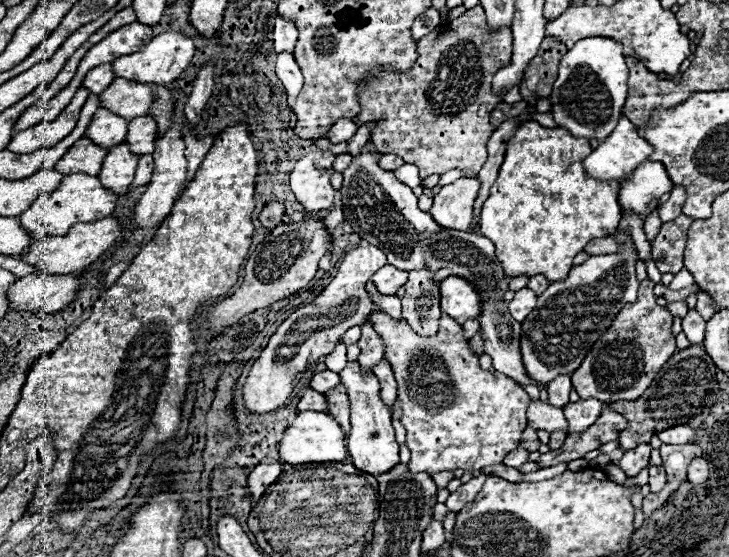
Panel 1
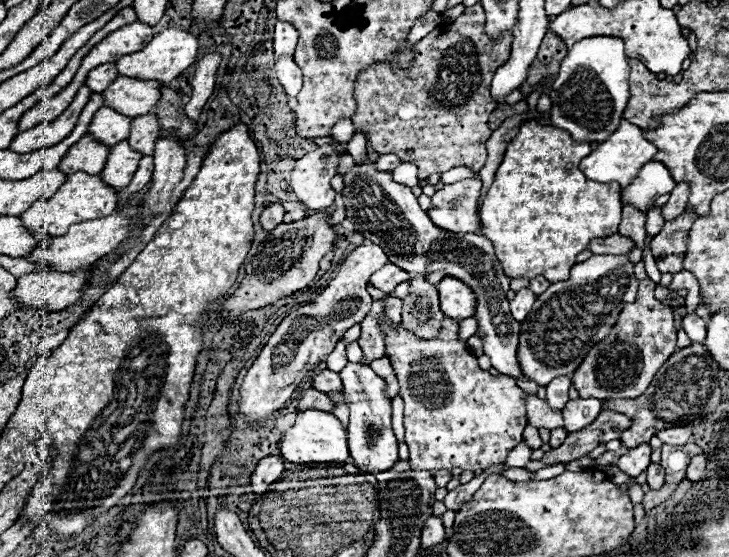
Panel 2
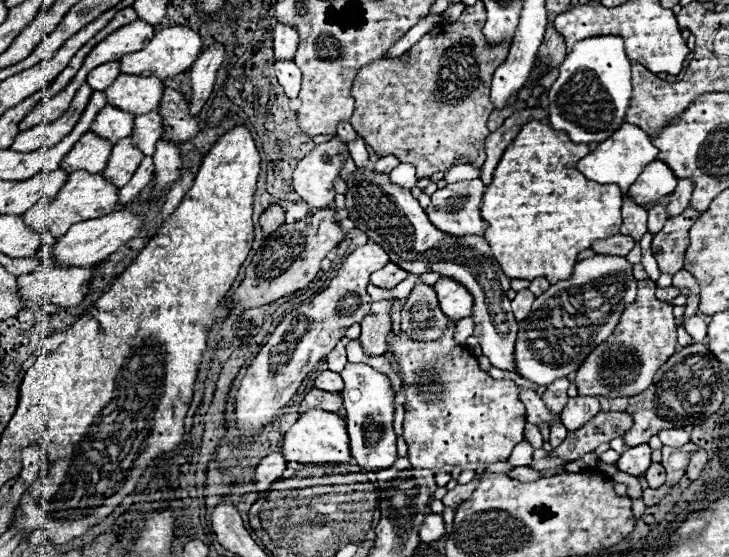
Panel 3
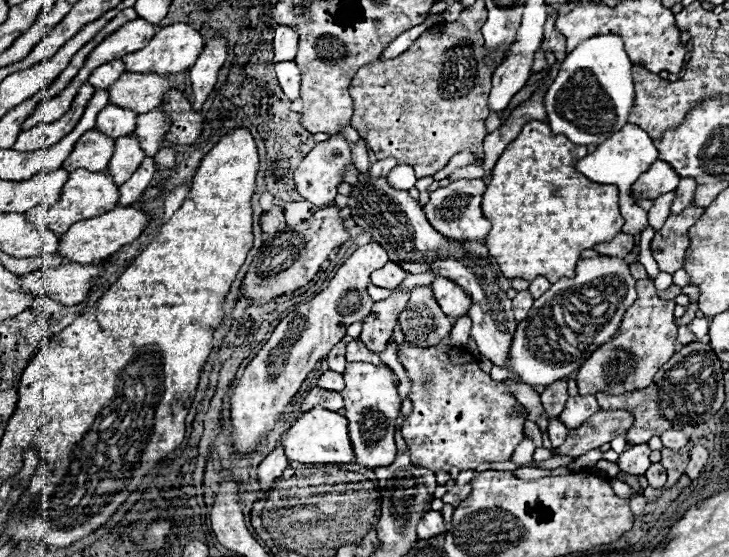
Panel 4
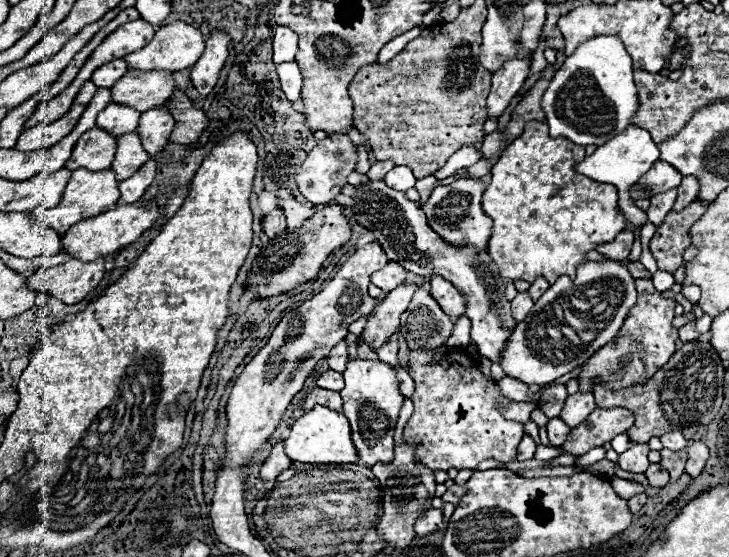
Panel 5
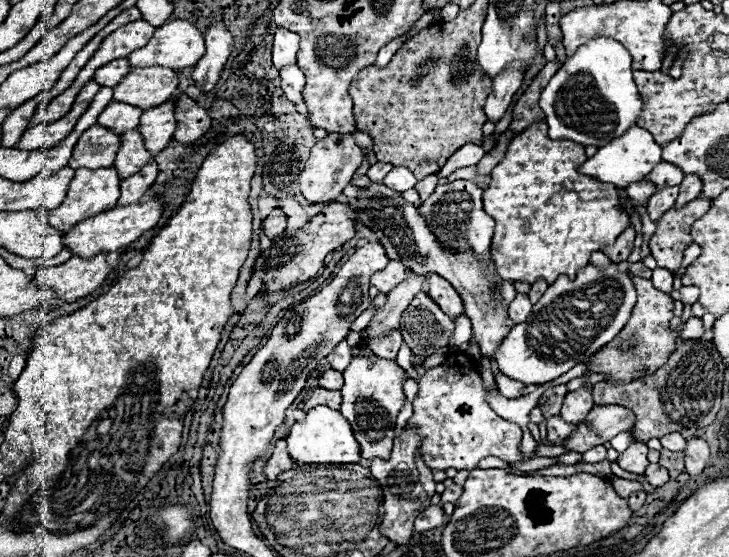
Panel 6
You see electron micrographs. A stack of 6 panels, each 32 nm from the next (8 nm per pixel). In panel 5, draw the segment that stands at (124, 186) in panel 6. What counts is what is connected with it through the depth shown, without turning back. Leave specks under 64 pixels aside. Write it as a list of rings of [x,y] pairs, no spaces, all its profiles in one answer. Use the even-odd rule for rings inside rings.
[[[148,160],[134,176],[130,176],[124,182],[120,182],[118,206],[126,206],[126,204],[138,202],[142,198],[142,194],[146,192],[146,188],[152,184],[154,176],[156,176],[156,162]]]

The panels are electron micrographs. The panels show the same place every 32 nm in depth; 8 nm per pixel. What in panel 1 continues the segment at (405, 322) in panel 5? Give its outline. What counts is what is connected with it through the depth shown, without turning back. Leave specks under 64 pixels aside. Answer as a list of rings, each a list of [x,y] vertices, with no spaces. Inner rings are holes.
[[[410,272],[402,298],[402,318],[420,336],[434,336],[440,324],[440,288],[432,282],[434,272]]]

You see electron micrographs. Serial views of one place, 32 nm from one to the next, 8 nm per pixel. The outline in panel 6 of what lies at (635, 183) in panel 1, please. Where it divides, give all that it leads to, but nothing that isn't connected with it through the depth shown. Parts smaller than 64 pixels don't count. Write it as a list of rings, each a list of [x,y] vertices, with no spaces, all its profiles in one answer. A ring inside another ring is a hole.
[[[668,162],[658,164],[646,176],[646,180],[652,180],[656,184],[656,190],[662,190],[666,186],[678,186],[682,182],[682,178],[684,178],[684,174],[680,172],[680,168],[676,168],[676,164],[668,164]]]

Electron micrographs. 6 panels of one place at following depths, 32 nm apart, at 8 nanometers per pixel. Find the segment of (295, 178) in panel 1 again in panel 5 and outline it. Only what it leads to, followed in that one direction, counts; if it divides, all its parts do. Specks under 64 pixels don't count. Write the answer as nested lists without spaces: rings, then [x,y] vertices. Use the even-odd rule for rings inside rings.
[[[330,134],[328,138],[320,140],[312,148],[308,158],[304,160],[304,164],[296,176],[300,194],[312,204],[334,202],[334,198],[340,194],[342,186],[348,184],[348,176],[354,172],[356,162],[358,162],[358,152],[356,152],[356,146],[352,144],[352,140],[346,134]]]

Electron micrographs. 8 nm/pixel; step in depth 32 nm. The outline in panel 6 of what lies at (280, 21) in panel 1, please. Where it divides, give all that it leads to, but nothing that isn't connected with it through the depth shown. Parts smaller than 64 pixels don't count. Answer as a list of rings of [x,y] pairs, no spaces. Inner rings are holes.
[[[278,28],[274,34],[274,66],[280,70],[288,64],[296,64],[296,52],[298,52],[298,36],[286,28]]]

